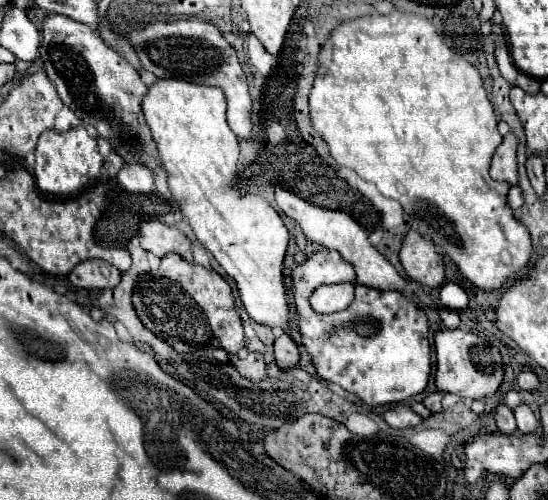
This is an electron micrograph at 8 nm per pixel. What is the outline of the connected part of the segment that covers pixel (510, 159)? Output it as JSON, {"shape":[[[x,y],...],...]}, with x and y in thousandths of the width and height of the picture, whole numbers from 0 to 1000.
{"shape":[[[927,266],[916,282],[916,290],[905,298],[894,350],[905,362],[927,362],[931,370],[945,366],[945,330],[942,330],[942,294],[945,278],[938,266]]]}

